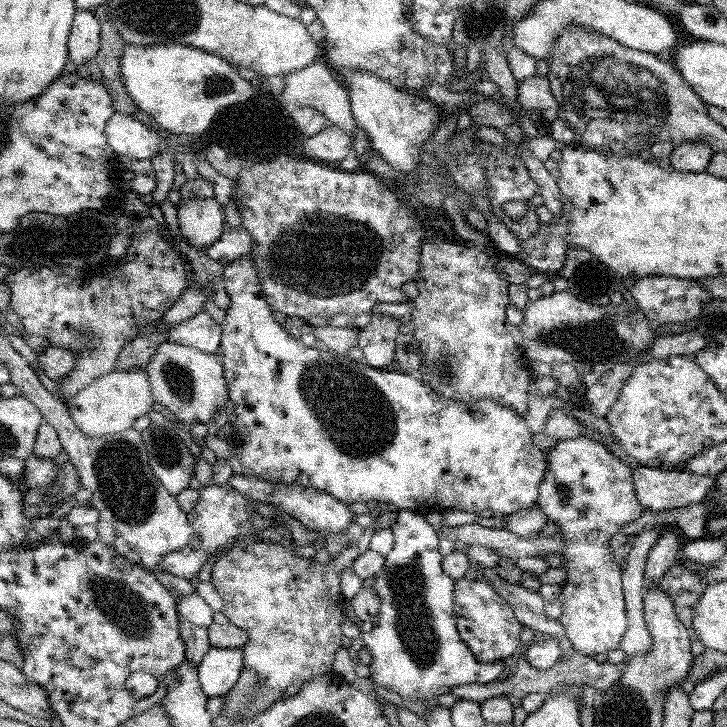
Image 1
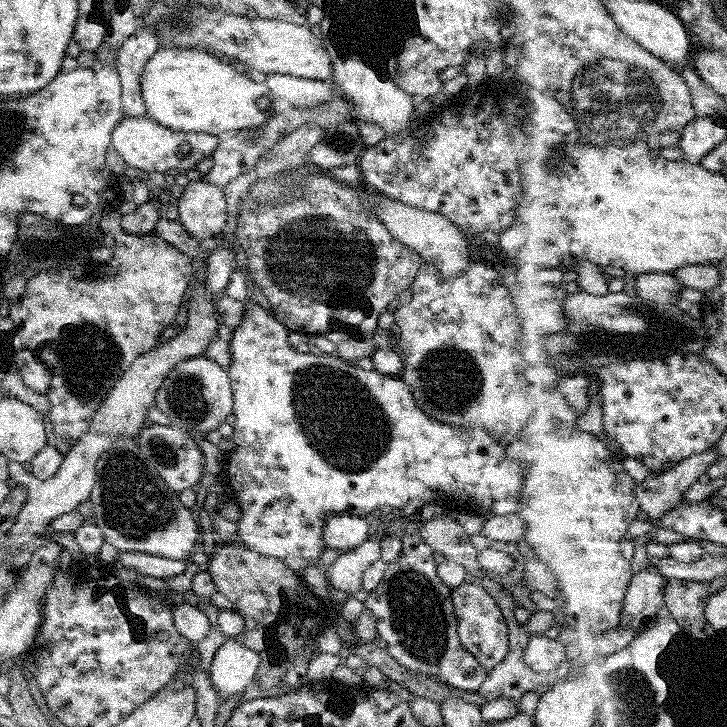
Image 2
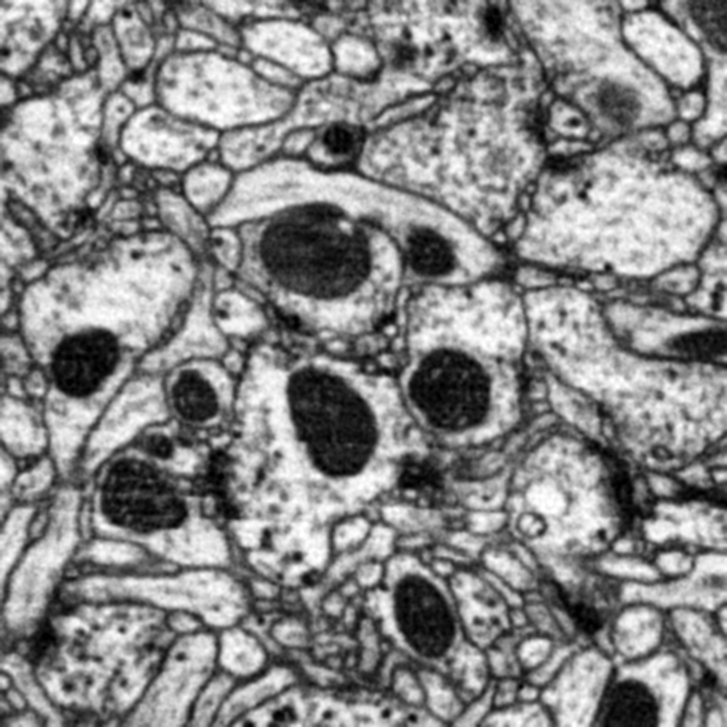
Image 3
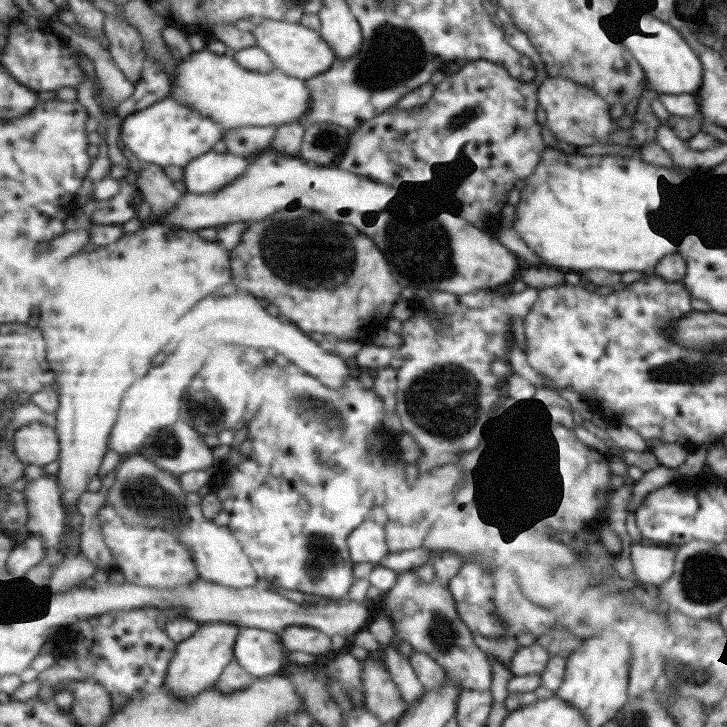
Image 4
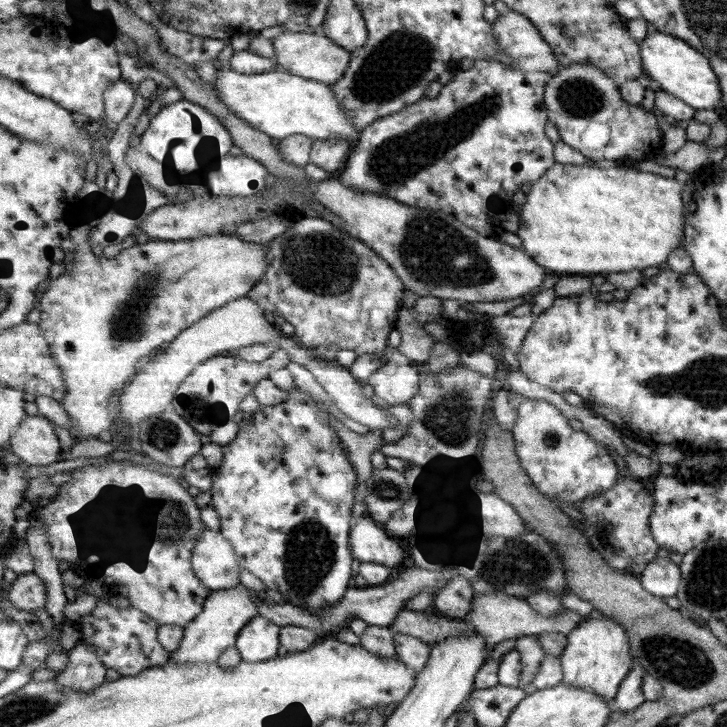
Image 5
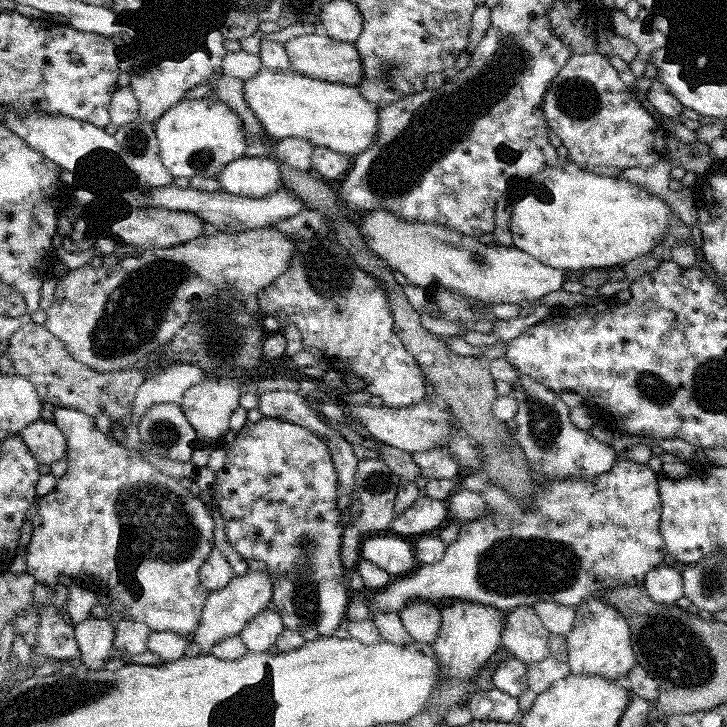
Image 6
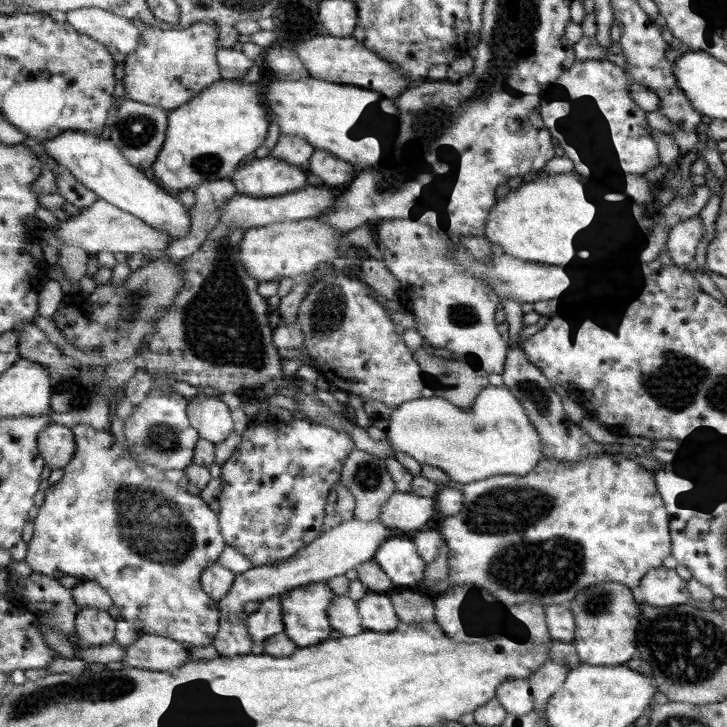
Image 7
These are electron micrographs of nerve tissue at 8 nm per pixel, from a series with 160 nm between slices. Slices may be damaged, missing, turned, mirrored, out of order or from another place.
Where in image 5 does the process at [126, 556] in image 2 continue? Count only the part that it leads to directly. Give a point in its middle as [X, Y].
[29, 593]

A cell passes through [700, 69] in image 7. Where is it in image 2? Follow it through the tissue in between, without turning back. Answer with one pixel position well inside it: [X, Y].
[651, 27]

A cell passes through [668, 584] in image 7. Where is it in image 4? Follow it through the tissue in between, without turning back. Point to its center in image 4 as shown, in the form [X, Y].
[652, 565]

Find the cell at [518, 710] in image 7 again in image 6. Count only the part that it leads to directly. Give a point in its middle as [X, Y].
[510, 678]

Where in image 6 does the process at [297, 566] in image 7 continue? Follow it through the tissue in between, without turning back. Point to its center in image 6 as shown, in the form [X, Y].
[227, 613]

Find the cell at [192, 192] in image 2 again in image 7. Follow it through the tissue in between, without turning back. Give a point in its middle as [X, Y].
[267, 177]

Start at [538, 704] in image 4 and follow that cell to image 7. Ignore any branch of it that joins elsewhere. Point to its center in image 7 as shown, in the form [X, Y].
[594, 702]

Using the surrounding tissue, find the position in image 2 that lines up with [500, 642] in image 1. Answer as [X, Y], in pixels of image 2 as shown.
[501, 648]

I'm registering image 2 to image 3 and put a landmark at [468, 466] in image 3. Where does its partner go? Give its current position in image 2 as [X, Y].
[469, 472]

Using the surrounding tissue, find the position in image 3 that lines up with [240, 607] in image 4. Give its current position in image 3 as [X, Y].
[232, 602]

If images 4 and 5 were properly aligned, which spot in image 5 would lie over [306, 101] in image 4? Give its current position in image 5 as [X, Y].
[314, 106]

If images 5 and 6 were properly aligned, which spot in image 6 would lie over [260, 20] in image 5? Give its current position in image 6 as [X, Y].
[260, 20]

